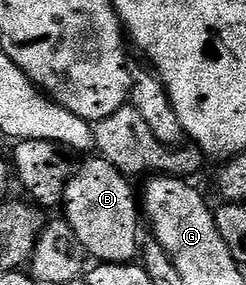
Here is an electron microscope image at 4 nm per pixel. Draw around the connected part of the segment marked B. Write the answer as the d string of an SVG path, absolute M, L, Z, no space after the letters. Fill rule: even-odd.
M99 158L88 160L73 171L64 191L62 216L74 234L78 234L78 242L82 242L93 261L127 264L137 259L142 216L138 211L137 193L136 196L132 193L132 184L133 181L110 166L110 162Z

